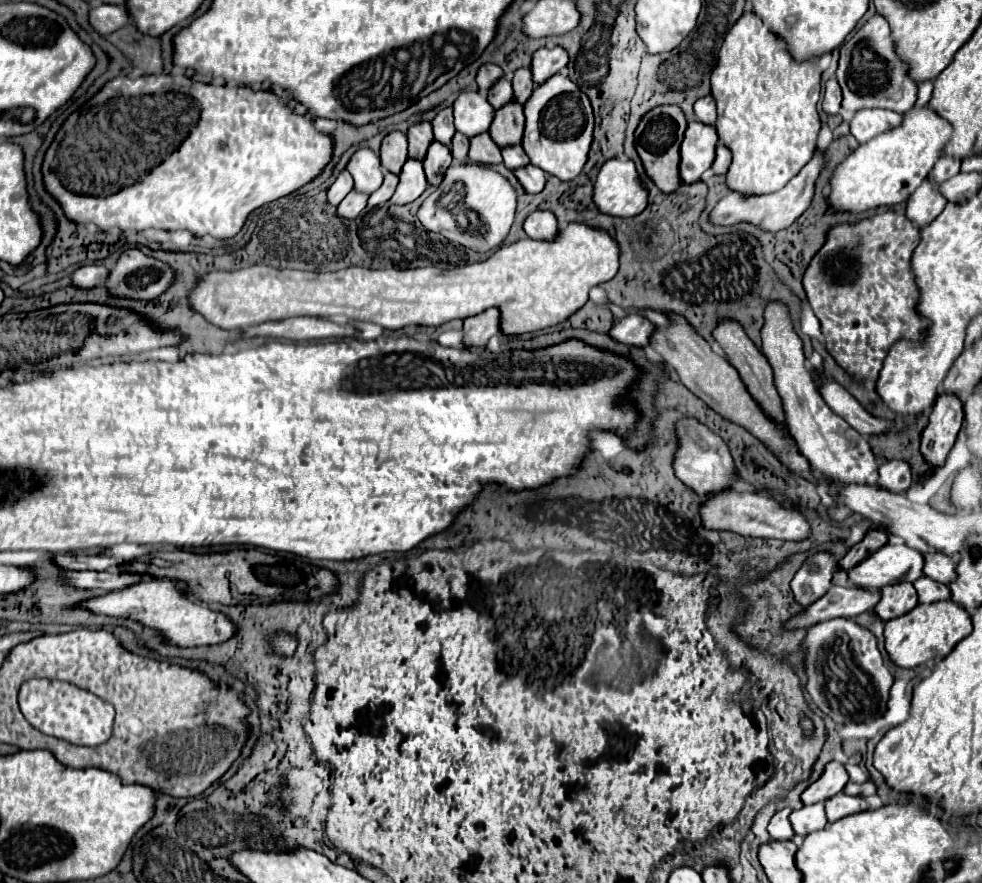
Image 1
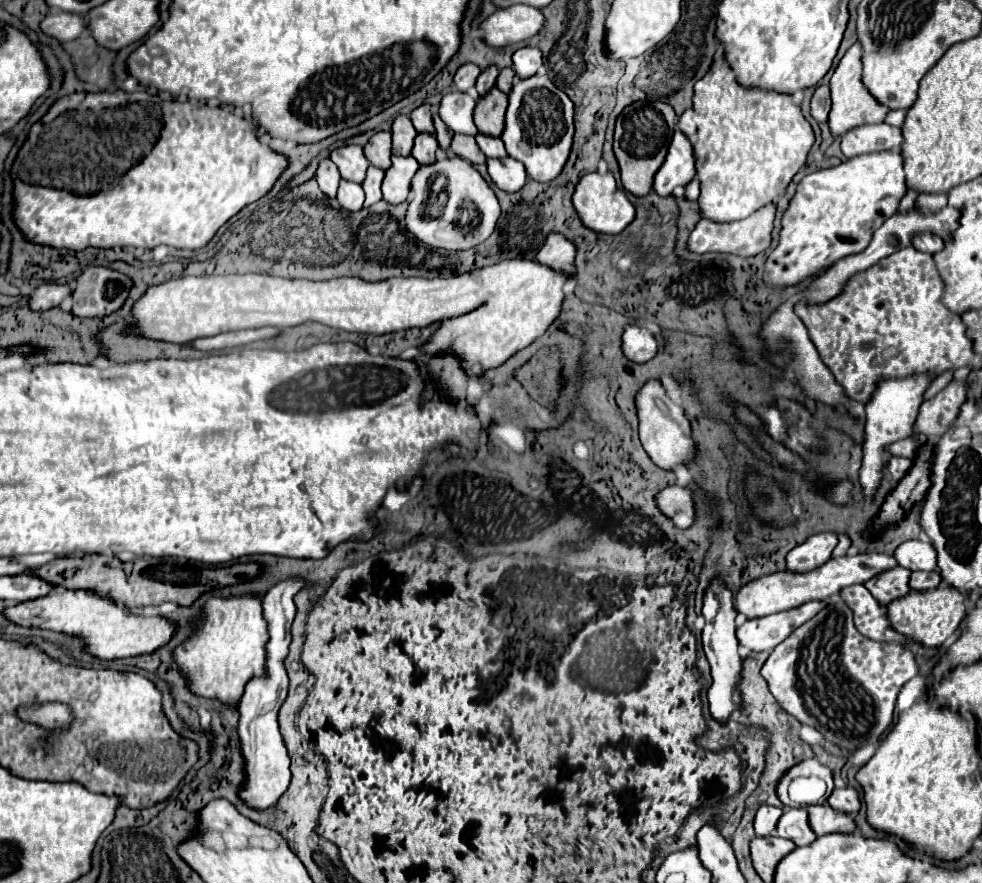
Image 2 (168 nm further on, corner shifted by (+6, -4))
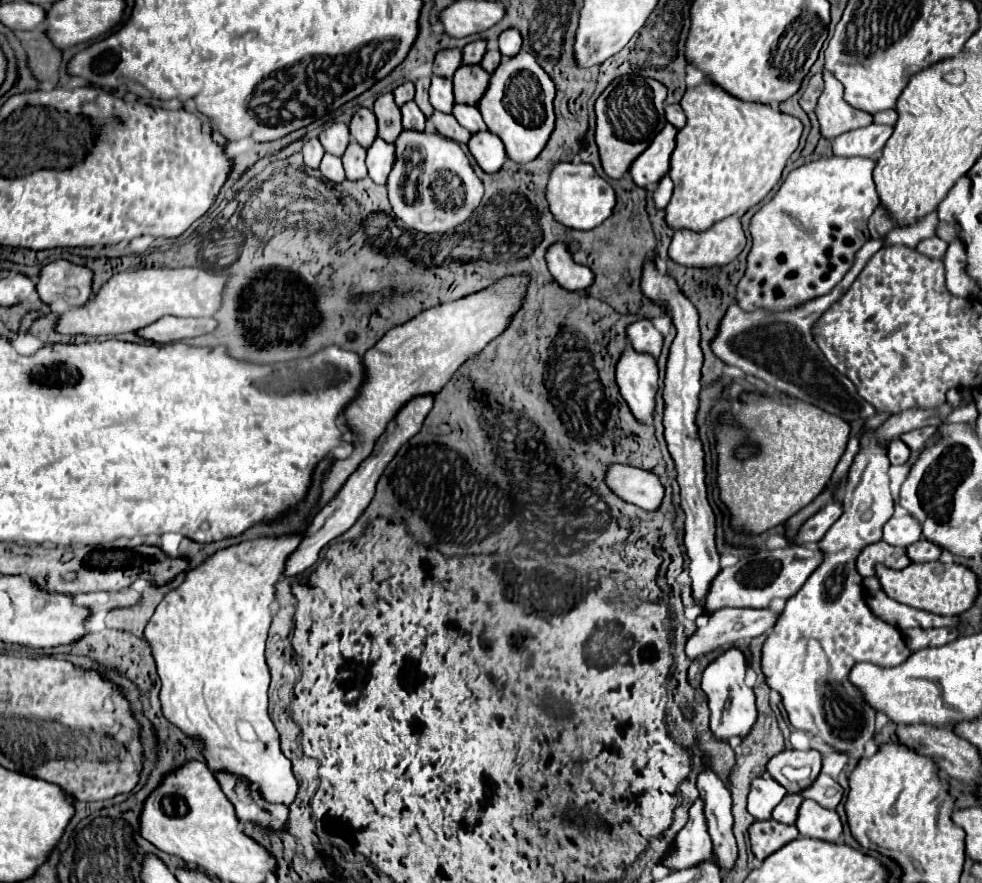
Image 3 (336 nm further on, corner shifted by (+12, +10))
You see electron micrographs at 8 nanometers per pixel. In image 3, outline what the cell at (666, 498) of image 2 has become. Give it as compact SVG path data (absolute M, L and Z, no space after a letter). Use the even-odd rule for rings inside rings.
M610 464L606 468L606 486L624 502L636 504L644 510L658 510L664 488L658 480L648 470L634 468L634 466L624 466L624 464Z

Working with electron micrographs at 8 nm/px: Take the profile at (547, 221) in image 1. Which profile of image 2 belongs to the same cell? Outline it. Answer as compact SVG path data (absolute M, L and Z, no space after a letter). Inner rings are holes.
M550 232L544 238L542 248L536 254L536 260L556 268L556 270L566 270L570 274L574 274L576 266L574 266L574 256L576 256L576 248L570 240L566 240L562 234L558 232Z

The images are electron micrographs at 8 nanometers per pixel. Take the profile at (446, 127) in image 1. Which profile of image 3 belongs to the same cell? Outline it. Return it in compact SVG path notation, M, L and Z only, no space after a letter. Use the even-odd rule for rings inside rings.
M402 82L400 86L394 88L392 94L394 94L394 102L396 102L398 106L402 106L404 102L408 102L408 100L414 98L414 84L412 84L412 82Z

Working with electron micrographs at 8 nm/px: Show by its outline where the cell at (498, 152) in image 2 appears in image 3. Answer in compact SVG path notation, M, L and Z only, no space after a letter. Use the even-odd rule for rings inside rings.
M456 104L454 108L452 108L452 116L468 130L468 132L480 132L480 130L486 130L486 126L484 126L484 120L480 118L480 112L474 108L474 106L470 106L470 104Z

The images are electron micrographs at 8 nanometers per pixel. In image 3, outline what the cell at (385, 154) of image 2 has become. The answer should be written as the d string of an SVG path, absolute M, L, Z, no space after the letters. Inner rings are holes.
M360 108L354 116L352 116L352 122L350 122L350 134L352 138L362 146L370 146L376 138L376 116L372 114L372 110L368 108Z

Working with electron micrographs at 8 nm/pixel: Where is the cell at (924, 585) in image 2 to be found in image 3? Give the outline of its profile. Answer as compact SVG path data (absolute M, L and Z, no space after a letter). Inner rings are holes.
M920 540L920 542L914 542L906 548L908 556L912 562L932 562L932 560L938 560L940 554L942 554L942 548L936 546L934 542L928 542L928 540Z

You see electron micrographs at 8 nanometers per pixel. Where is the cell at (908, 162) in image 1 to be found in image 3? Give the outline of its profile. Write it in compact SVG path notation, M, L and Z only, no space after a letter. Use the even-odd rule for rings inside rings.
M820 158L792 170L782 182L776 196L764 204L750 220L752 248L746 262L746 272L736 284L736 304L754 312L764 308L768 312L786 312L802 306L814 298L828 294L852 268L856 252L870 240L868 218L878 206L872 170L876 162L872 158Z

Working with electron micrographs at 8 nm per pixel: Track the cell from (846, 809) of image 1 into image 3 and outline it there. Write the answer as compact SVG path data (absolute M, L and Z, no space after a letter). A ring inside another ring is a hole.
M810 800L802 802L796 818L796 828L802 836L824 842L838 842L842 834L842 824L836 810L824 810Z

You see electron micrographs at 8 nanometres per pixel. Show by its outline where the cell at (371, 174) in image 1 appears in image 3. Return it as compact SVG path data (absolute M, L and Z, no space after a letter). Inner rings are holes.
M336 122L332 126L328 126L326 130L320 132L318 140L322 142L324 150L334 154L334 156L340 156L344 154L344 146L348 146L348 140L350 140L350 130L346 124L342 122Z

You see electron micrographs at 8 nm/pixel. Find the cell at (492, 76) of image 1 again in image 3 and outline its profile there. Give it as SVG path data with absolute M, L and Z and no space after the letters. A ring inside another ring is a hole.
M448 48L448 50L440 50L440 52L436 52L432 72L434 72L436 76L452 78L454 72L458 70L458 66L462 64L462 62L460 62L460 54L462 54L460 48Z

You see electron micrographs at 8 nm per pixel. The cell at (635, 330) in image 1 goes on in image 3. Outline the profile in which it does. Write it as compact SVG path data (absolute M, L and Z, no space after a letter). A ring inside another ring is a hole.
M642 318L642 320L636 320L634 324L628 326L628 340L632 344L632 348L636 350L642 350L646 354L652 354L654 358L660 356L660 350L662 350L662 334L652 326L650 320Z

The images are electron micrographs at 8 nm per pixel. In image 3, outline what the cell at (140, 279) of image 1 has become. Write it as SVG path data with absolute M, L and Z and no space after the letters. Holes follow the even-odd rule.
M56 260L40 270L36 292L44 304L64 300L70 306L82 306L90 298L92 272L84 266Z

